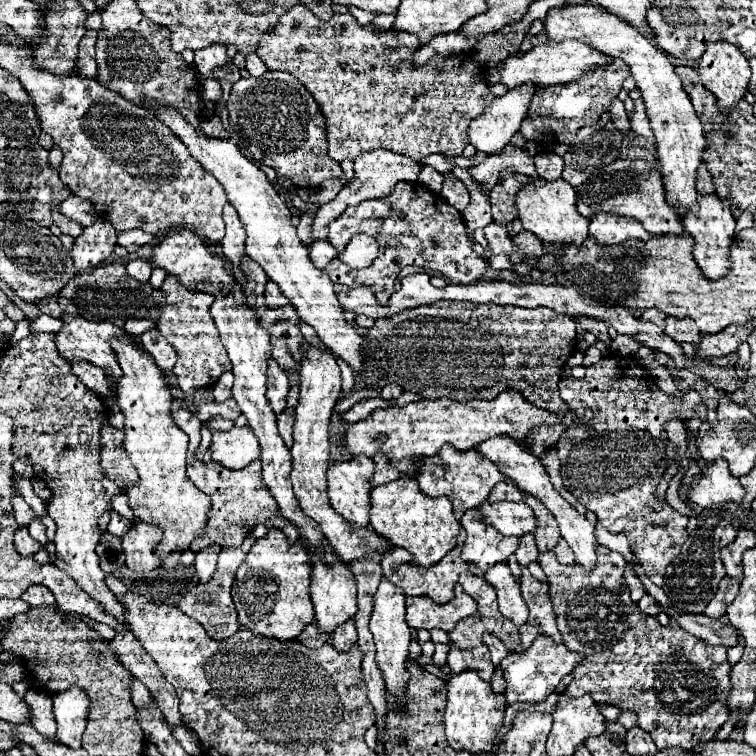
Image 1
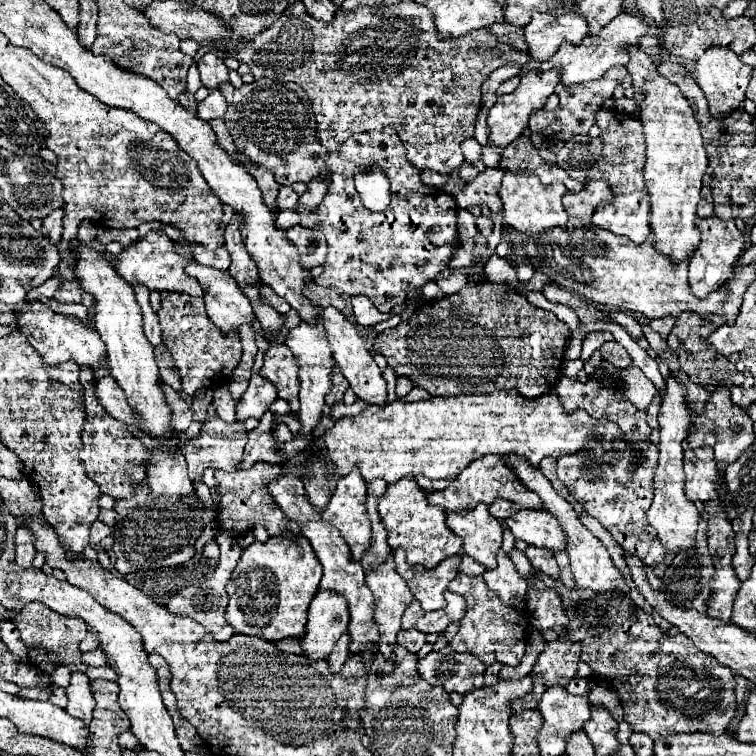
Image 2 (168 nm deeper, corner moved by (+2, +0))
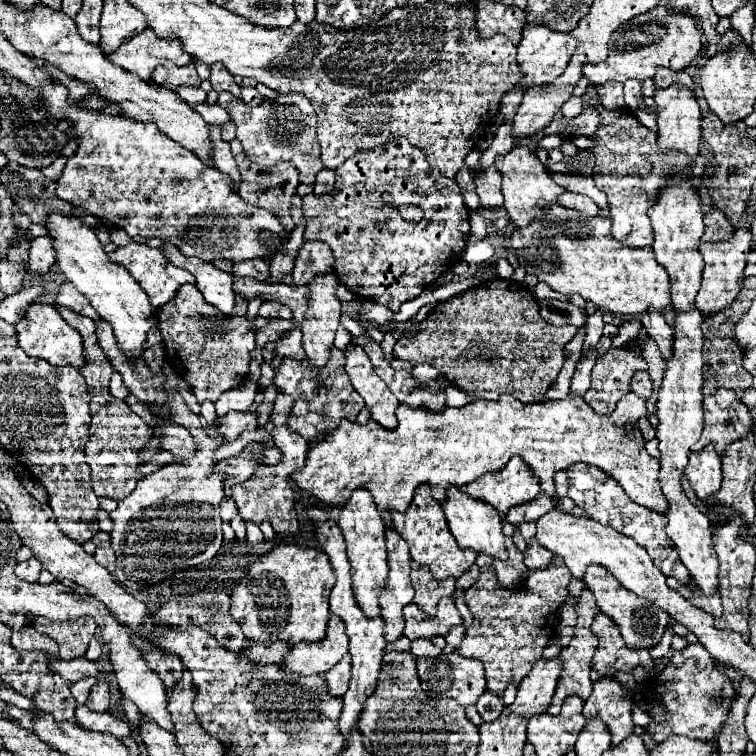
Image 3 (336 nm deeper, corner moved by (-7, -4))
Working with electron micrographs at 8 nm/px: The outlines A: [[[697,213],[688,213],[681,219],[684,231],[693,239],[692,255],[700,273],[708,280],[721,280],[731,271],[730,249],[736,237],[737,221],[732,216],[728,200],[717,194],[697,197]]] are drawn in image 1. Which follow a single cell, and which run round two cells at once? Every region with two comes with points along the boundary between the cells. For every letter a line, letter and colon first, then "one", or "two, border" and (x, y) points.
A: one

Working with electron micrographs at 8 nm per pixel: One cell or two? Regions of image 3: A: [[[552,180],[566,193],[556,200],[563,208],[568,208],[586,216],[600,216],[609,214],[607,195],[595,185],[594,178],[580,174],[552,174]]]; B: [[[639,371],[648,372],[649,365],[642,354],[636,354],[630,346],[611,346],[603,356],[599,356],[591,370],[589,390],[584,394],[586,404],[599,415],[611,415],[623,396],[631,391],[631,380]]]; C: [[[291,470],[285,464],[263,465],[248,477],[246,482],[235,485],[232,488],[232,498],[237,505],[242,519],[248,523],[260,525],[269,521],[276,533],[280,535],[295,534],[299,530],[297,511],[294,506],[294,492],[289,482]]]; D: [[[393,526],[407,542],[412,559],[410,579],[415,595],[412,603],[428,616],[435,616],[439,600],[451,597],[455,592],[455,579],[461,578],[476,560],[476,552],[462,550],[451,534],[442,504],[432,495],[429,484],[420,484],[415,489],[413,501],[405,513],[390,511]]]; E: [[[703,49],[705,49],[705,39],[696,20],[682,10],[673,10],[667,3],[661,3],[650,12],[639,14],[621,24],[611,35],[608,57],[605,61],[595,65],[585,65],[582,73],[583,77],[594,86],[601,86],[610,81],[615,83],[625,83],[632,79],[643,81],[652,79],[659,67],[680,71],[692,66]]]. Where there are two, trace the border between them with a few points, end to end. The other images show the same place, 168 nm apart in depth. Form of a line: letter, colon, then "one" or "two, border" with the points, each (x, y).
A: two, border (567, 192), (583, 193), (590, 197), (602, 213)
B: one
C: one
D: two, border (412, 561), (425, 565), (437, 579), (454, 579)
E: one

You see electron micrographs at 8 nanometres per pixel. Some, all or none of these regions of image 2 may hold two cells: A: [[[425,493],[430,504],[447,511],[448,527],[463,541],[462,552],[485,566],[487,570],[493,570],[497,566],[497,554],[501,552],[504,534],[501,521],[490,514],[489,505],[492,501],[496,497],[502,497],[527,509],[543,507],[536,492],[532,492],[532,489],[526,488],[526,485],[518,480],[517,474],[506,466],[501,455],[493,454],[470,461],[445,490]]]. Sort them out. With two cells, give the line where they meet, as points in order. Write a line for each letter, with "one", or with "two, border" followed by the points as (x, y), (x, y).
A: two, border (488, 505), (478, 502), (463, 512), (447, 511)

